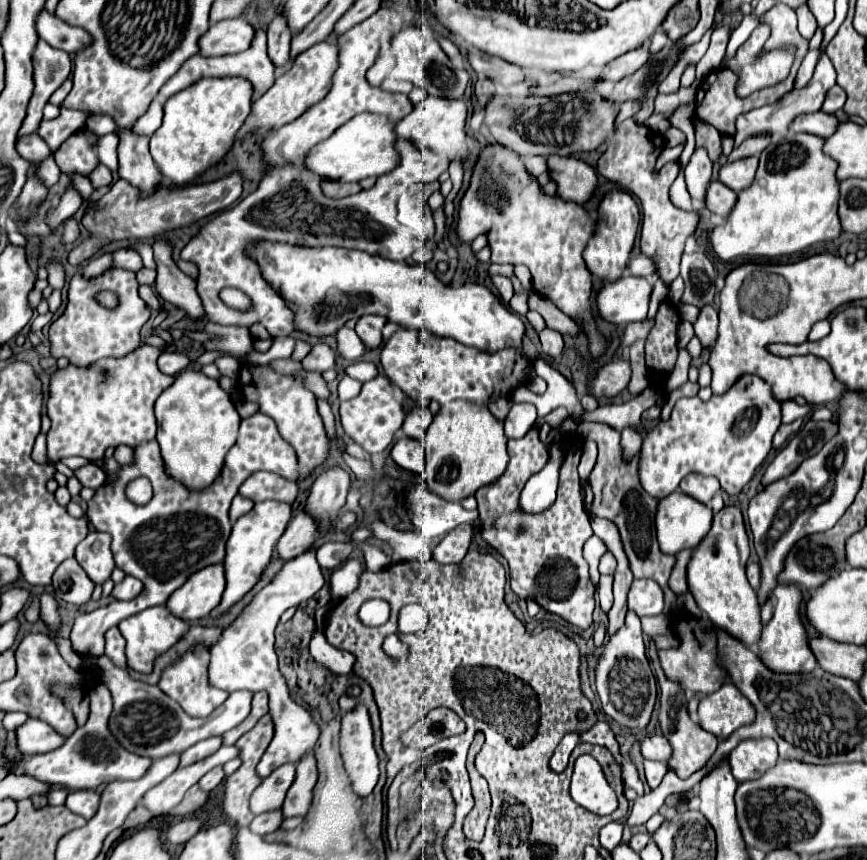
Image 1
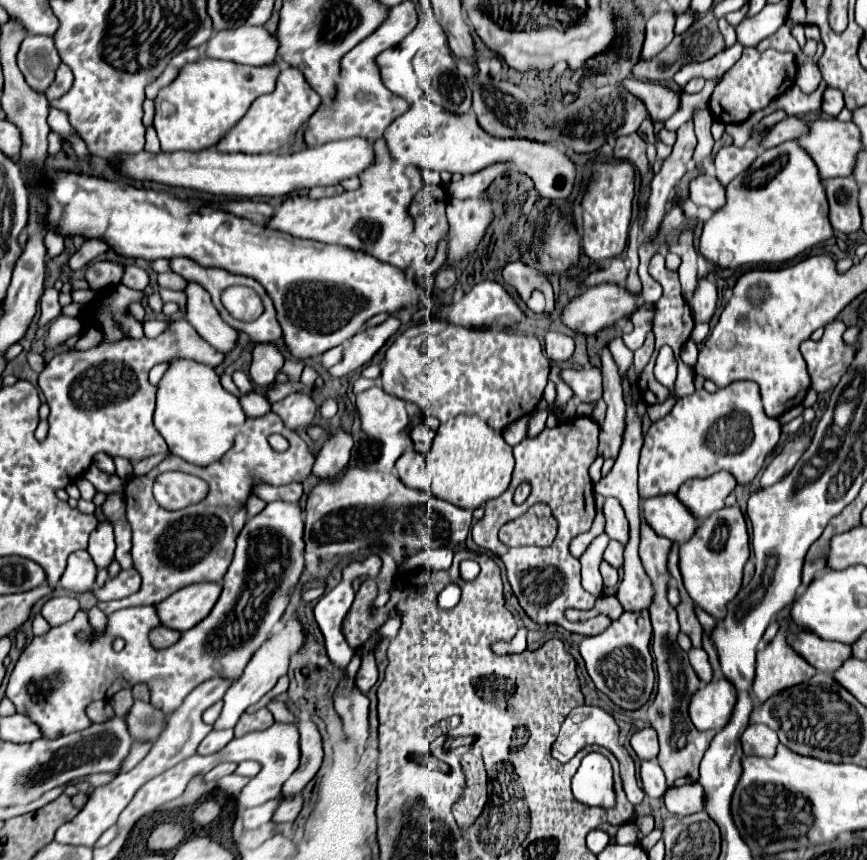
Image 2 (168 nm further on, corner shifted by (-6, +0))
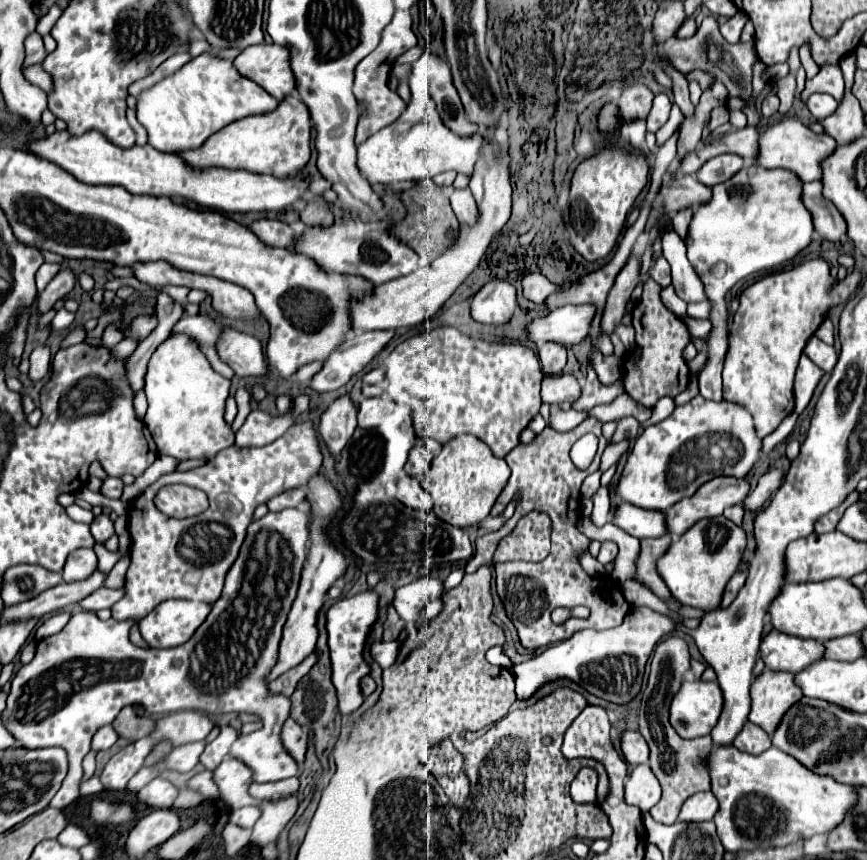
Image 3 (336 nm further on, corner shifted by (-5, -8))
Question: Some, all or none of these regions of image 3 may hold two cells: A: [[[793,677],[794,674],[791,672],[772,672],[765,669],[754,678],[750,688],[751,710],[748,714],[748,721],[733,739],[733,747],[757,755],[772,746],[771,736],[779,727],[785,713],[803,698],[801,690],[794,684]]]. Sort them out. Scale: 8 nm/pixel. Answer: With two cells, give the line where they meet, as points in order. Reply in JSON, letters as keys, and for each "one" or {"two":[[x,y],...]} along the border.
{"A":{"two":[[748,721],[750,720],[758,724],[770,736]]}}

